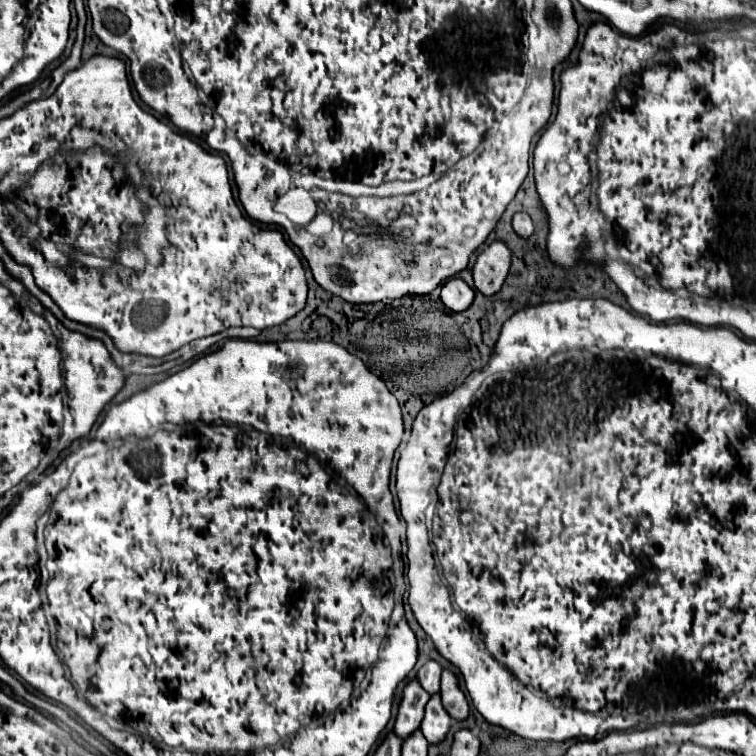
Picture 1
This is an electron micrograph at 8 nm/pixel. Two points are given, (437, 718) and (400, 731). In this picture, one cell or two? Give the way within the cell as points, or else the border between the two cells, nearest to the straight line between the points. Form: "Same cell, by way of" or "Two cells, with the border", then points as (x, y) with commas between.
Two cells, with the border (420, 730), (420, 726), (424, 717), (425, 707), (429, 702), (430, 696)

